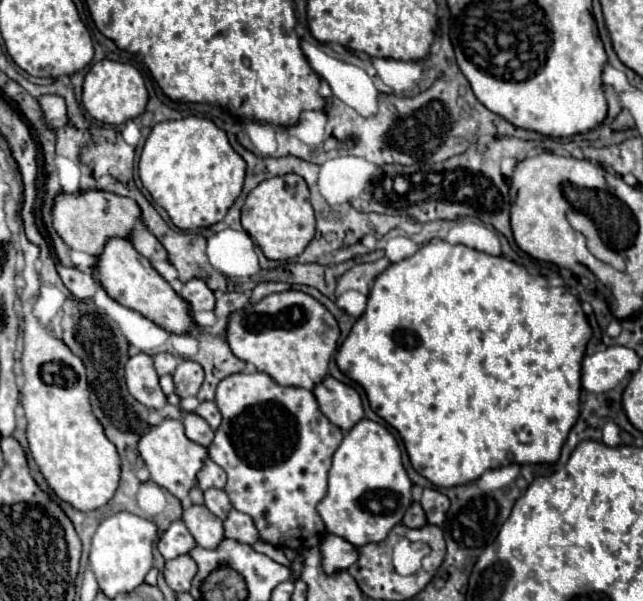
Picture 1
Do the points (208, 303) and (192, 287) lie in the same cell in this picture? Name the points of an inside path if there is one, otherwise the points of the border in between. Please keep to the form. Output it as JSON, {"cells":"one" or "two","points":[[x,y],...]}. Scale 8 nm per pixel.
{"cells":"one","points":[[210,300],[204,291]]}

